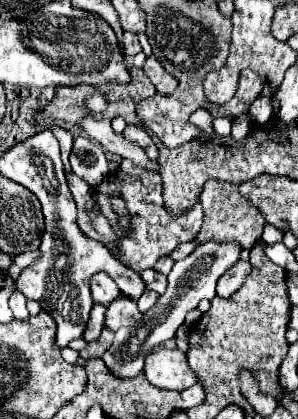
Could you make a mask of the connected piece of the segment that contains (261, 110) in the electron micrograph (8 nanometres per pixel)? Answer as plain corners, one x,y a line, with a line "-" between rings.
258,97
252,105
250,105
250,117
254,119
254,121
260,121
260,123
264,123
266,119
270,119
272,117
272,99
270,97

